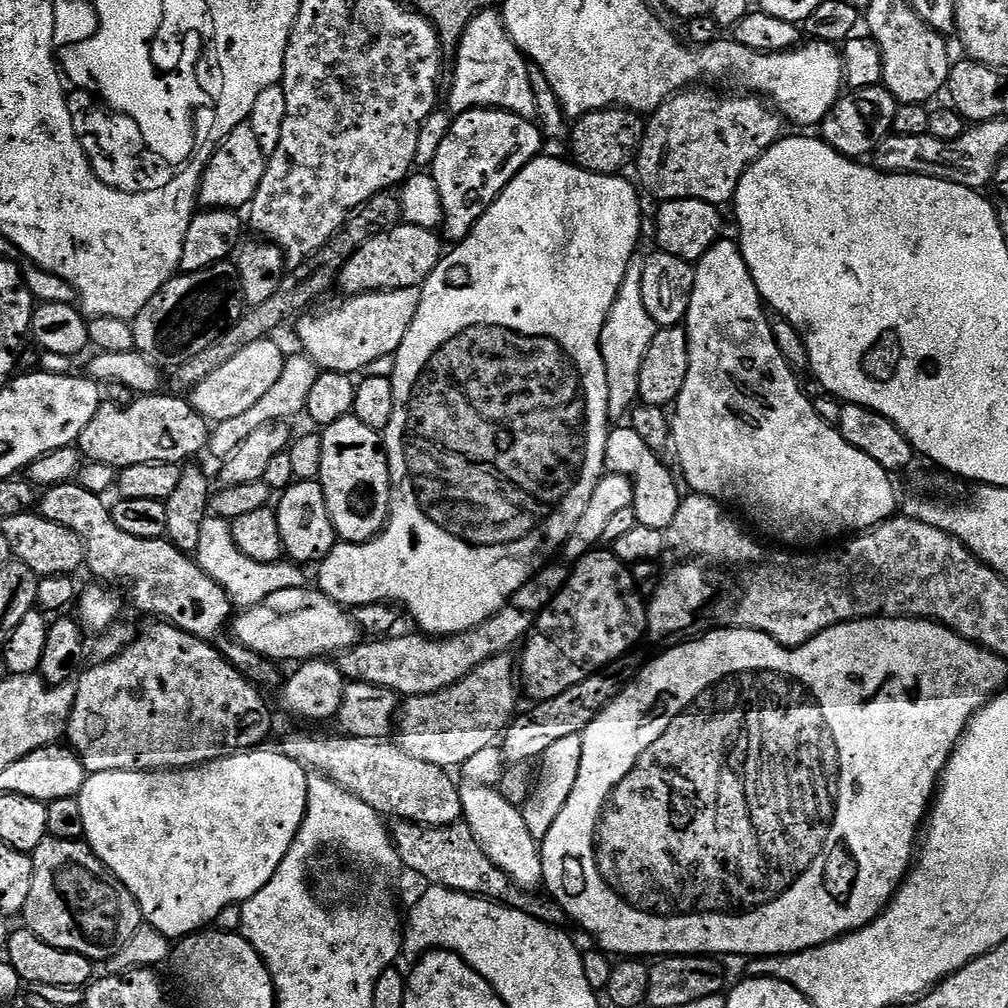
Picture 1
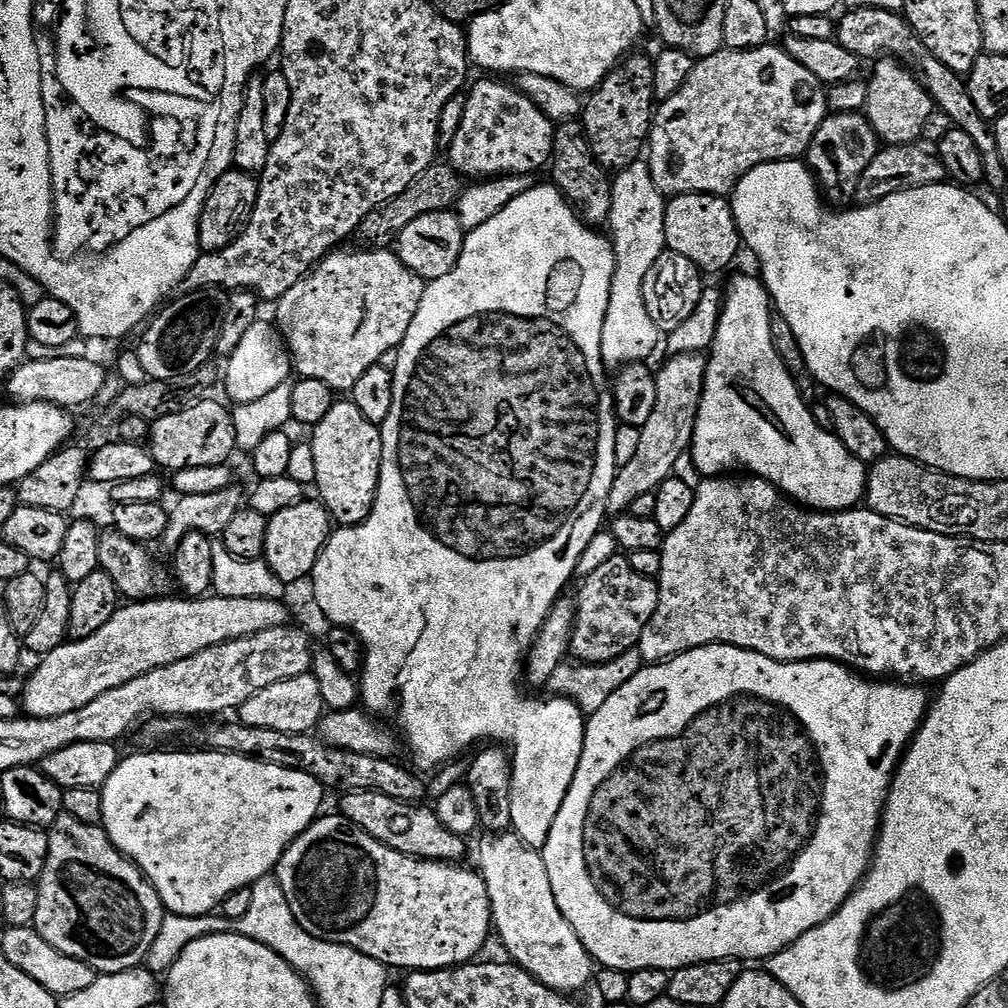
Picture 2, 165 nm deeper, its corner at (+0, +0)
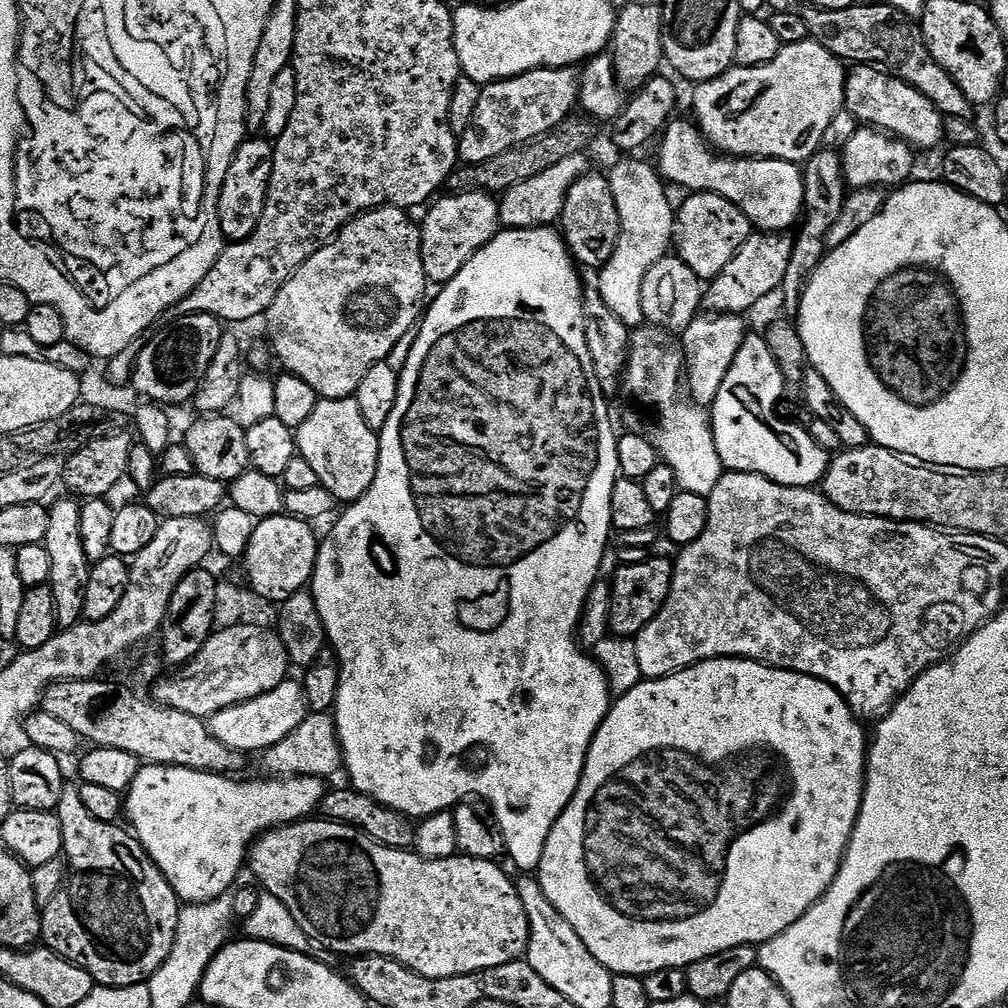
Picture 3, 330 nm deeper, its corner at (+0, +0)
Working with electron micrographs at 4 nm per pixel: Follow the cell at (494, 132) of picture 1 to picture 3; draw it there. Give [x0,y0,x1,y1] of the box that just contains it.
[458,67,580,164]

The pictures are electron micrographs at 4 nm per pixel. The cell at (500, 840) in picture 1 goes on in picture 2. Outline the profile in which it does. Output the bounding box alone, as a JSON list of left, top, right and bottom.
[478,834,594,994]

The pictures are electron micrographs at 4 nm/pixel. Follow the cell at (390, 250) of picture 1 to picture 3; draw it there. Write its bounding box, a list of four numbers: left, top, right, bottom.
[419,190,502,286]

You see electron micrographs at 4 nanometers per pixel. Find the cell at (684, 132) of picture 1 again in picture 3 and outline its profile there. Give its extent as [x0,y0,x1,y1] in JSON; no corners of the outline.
[692,39,846,165]

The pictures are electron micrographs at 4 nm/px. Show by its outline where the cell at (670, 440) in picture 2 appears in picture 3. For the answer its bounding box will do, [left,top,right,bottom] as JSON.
[682,314,746,405]

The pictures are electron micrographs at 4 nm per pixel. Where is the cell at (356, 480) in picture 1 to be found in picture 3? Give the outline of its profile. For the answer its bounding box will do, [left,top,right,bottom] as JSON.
[295,398,380,502]

